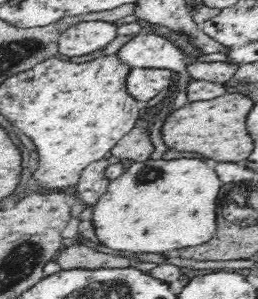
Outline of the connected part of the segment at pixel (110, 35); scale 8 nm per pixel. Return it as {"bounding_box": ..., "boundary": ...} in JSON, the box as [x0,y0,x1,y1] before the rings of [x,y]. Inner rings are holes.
{"bounding_box":[57,21,117,58],"boundary":[[[86,21],[66,29],[57,40],[58,50],[63,58],[86,56],[108,46],[117,36],[115,23]]]}

